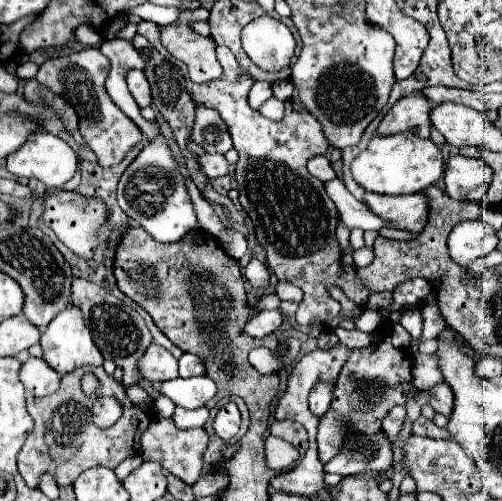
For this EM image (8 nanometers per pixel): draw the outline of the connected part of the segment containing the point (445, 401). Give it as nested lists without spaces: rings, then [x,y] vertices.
[[[439,384],[431,390],[431,396],[429,396],[429,404],[435,412],[443,414],[443,416],[451,416],[453,412],[453,392],[449,388],[449,384]]]

